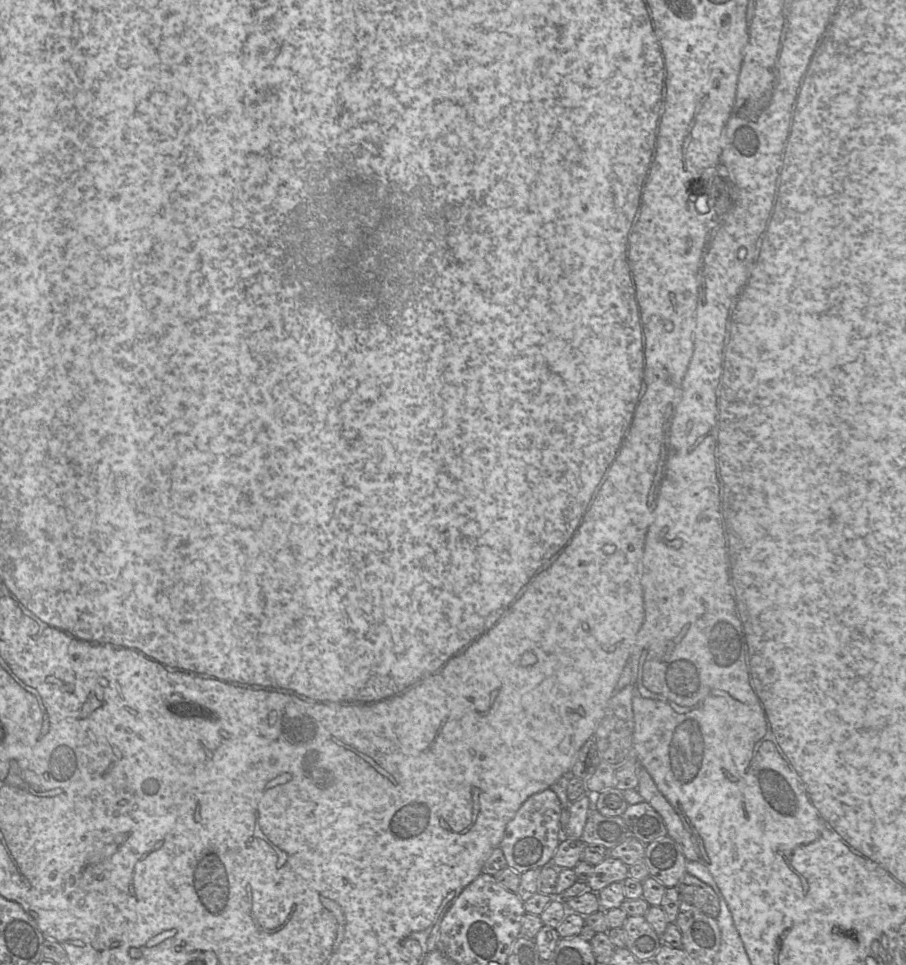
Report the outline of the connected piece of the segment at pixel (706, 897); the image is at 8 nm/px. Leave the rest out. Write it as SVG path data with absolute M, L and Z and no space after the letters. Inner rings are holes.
M686 873L676 887L681 901L694 905L705 914L717 918L720 904L713 889L697 877Z

